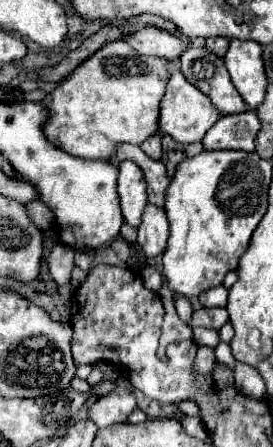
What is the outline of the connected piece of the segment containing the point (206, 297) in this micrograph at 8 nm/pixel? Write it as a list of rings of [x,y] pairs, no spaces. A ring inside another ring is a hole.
[[[215,286],[215,288],[209,288],[205,292],[199,294],[199,302],[203,306],[225,306],[227,302],[227,290],[223,286]]]

